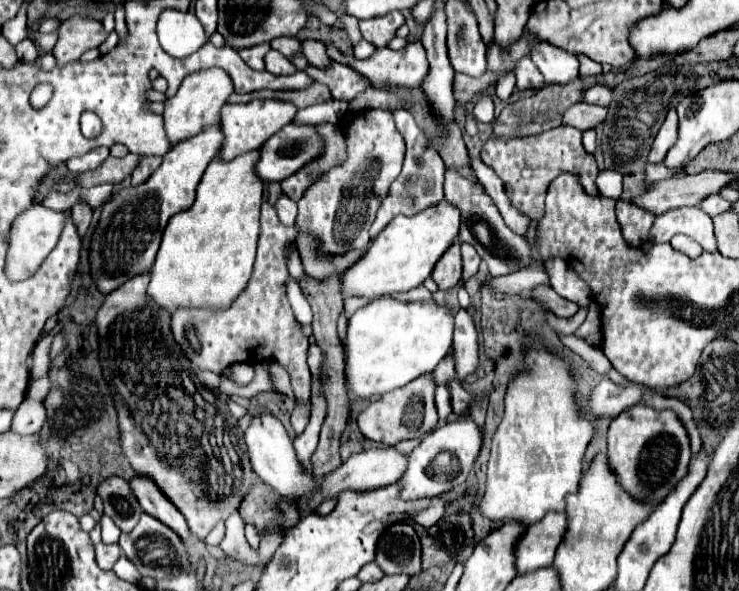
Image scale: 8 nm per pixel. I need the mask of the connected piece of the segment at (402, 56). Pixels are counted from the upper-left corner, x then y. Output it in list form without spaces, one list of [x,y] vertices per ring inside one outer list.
[[[421,40],[409,42],[403,50],[379,48],[367,60],[357,60],[353,56],[341,54],[331,44],[327,44],[327,54],[333,60],[337,60],[337,62],[341,62],[345,66],[351,66],[357,72],[361,72],[363,76],[367,76],[371,80],[371,84],[375,84],[375,88],[387,88],[387,86],[419,86],[423,82],[423,76],[427,76],[427,54],[423,52],[423,42]]]

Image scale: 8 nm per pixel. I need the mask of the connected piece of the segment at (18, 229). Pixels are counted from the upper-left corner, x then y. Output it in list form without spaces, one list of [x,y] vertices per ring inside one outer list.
[[[101,184],[101,186],[93,186],[93,188],[83,188],[83,190],[71,190],[67,194],[59,192],[59,190],[49,190],[43,198],[43,206],[41,204],[33,204],[31,208],[23,210],[11,226],[11,238],[9,238],[9,250],[7,250],[7,262],[5,262],[5,274],[9,280],[25,280],[27,276],[33,276],[33,272],[43,264],[43,260],[47,258],[47,254],[55,248],[61,228],[63,228],[63,212],[55,212],[55,210],[63,210],[63,208],[71,208],[79,196],[87,200],[87,204],[91,204],[93,208],[103,206],[113,194],[113,186],[111,184]]]

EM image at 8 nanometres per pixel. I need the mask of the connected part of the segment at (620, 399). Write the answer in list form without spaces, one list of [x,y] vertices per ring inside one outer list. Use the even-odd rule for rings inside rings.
[[[603,378],[589,396],[589,412],[595,416],[611,416],[615,418],[625,408],[641,402],[639,388],[623,388],[613,384],[609,378]]]

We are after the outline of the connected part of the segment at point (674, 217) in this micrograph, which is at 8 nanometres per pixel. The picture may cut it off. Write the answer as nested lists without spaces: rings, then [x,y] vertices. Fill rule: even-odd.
[[[683,208],[661,214],[651,228],[651,242],[669,242],[675,234],[687,234],[697,240],[703,250],[717,252],[713,220],[699,208]]]

